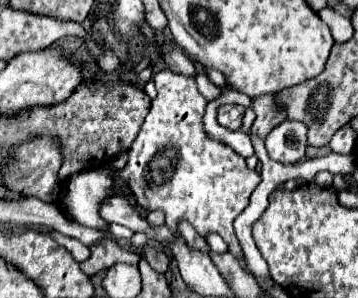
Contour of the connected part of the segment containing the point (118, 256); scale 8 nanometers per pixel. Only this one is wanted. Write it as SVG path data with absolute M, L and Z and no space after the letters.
M109 238L103 244L99 244L97 248L95 246L91 248L91 258L81 264L81 270L87 276L95 276L99 272L105 272L105 268L115 266L117 262L137 264L139 262L139 256L135 252L127 250L127 248L121 248L119 244L115 244L115 240Z

